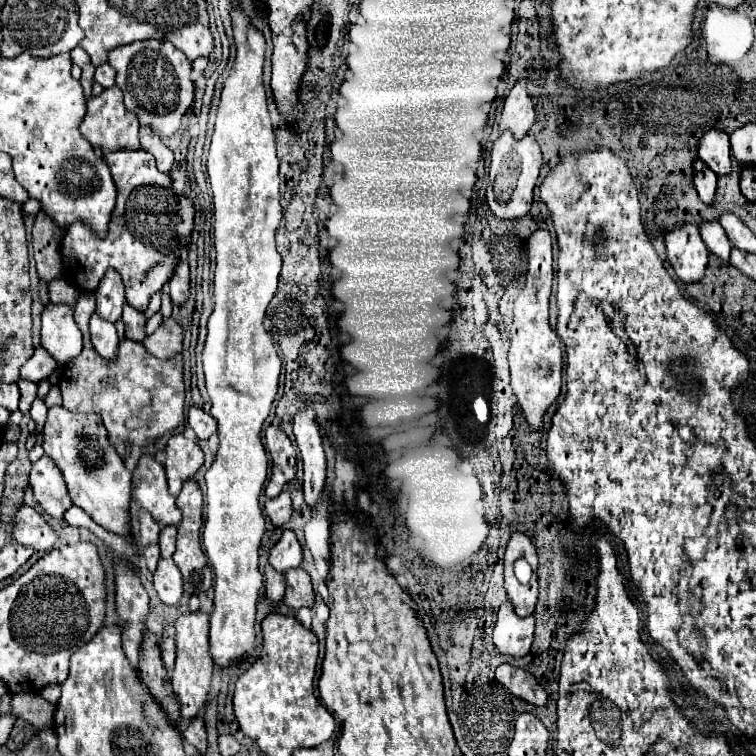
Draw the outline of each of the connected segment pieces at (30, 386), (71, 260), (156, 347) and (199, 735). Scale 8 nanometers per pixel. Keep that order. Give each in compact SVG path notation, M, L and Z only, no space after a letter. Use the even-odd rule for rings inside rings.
M19 380L19 382L17 382L17 386L19 386L19 390L21 390L19 410L21 410L23 414L27 414L27 412L29 412L29 408L31 408L31 402L33 402L33 400L35 400L35 396L37 396L37 384L35 384L35 382L31 382L31 380Z
M121 150L103 156L111 168L113 182L117 186L117 204L109 222L105 240L91 234L79 236L79 222L65 230L63 244L59 248L63 260L63 278L79 290L95 290L105 270L115 268L125 284L125 298L137 310L145 310L151 294L171 278L183 244L189 246L189 234L193 230L193 204L177 196L171 188L169 174L163 174L155 166L155 158L145 150ZM185 218L185 234L181 236L177 220ZM79 262L83 266L79 266Z
M167 318L151 336L143 340L143 346L157 358L171 358L173 354L181 352L181 342L183 342L181 326L173 318Z
M201 716L189 720L189 726L187 726L187 730L183 732L183 738L185 738L189 744L193 744L201 754L205 754L207 734L205 734L205 724L203 724L203 718L201 718Z

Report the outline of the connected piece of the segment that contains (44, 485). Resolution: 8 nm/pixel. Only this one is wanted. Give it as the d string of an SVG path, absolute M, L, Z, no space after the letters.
M41 456L33 464L29 472L29 484L33 490L33 498L39 504L39 510L51 520L63 522L63 514L73 506L73 502L69 498L59 468L49 456Z

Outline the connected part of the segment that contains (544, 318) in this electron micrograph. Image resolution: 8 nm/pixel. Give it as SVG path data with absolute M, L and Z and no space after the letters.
M535 230L529 238L529 270L525 288L515 300L513 306L513 324L511 324L511 348L509 348L509 368L511 368L511 386L519 400L519 406L531 424L531 428L541 426L541 418L551 402L557 400L561 392L561 374L563 374L563 354L561 340L549 326L549 296L553 282L553 256L551 256L551 236L547 230Z

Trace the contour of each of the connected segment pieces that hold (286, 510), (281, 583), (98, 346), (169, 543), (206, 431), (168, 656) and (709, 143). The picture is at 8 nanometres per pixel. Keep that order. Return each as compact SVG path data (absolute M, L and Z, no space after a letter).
M283 490L277 498L273 500L265 500L265 514L271 518L271 522L275 526L283 526L289 516L291 516L291 498L289 498L289 492Z
M271 564L265 566L265 596L269 600L281 600L285 594L285 576L277 572Z
M93 314L91 322L89 322L89 330L91 330L91 342L93 342L95 350L103 358L113 358L117 354L117 344L119 344L119 336L117 336L117 330L115 330L115 324L105 322L103 318Z
M167 526L167 528L161 530L159 548L161 548L161 556L163 558L171 558L175 554L175 534L177 534L175 526Z
M189 406L187 422L189 422L189 426L193 428L193 432L197 434L197 438L201 438L201 440L207 440L207 438L217 430L217 424L215 424L213 416L207 414L207 412L205 412L203 408L199 408L199 406Z
M163 638L159 648L161 648L163 664L165 664L167 672L171 672L173 670L173 662L175 662L175 642L173 642L173 638Z
M709 130L699 140L699 158L715 172L727 174L731 172L731 148L729 136L721 130Z

